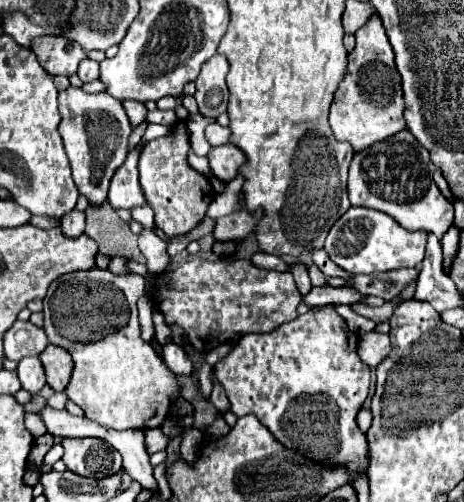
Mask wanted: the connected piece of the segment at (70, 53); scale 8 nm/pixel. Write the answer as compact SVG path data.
M53 36L35 38L33 52L35 52L39 64L51 76L55 76L55 74L73 76L77 72L79 62L83 58L87 58L87 52L77 42L69 42L67 38L53 38Z

